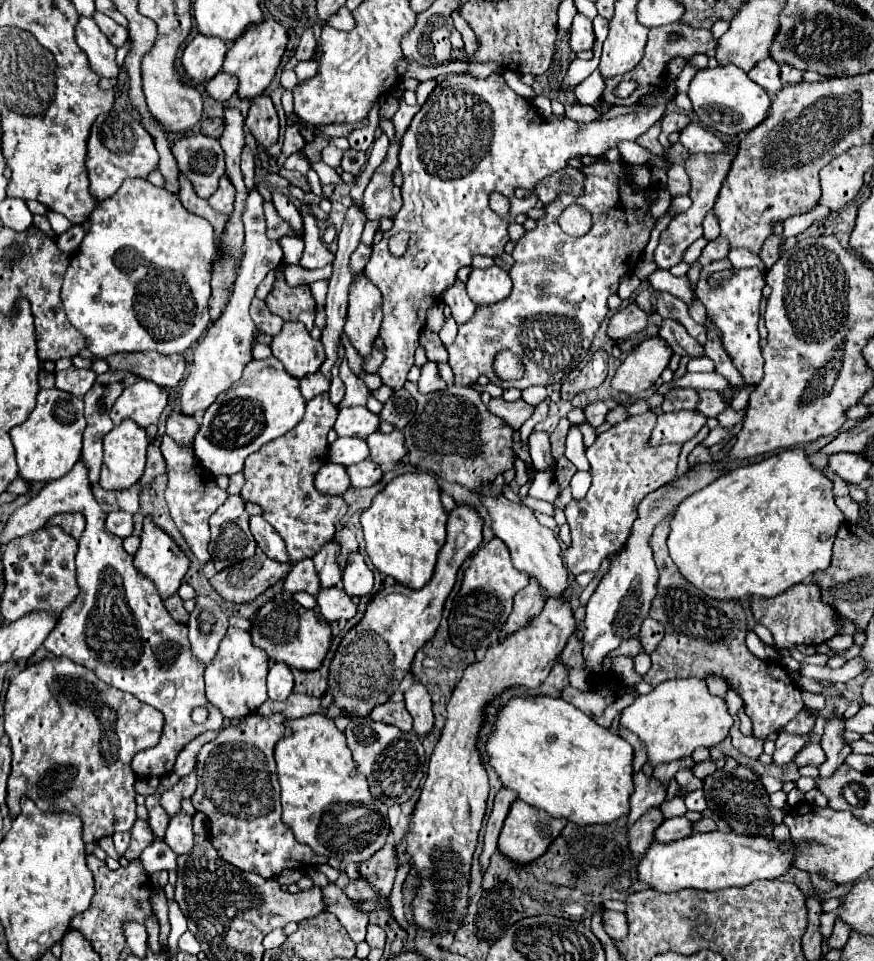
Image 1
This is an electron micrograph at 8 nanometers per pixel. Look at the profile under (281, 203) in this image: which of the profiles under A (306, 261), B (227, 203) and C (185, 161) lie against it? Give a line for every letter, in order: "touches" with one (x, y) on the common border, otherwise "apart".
A: touches (302, 223)
B: apart
C: apart

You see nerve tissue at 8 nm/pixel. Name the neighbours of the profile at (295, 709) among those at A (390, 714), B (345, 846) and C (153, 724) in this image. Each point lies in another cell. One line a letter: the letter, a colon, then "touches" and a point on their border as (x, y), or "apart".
A: apart
B: touches (307, 716)
C: apart

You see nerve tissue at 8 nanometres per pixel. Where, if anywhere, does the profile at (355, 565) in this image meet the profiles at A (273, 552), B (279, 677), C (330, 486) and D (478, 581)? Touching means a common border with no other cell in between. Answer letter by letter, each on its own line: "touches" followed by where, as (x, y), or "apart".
A: apart
B: apart
C: apart
D: apart

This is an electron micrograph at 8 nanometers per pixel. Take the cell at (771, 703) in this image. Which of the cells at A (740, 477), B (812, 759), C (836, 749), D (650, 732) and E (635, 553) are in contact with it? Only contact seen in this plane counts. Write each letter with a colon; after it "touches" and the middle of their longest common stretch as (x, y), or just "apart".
A: touches (686, 577)
B: apart
C: apart
D: touches (679, 676)
E: touches (654, 561)

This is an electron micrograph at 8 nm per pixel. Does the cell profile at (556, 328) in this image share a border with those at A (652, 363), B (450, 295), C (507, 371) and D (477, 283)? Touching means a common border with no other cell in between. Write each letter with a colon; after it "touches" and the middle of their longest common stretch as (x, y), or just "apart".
A: apart
B: touches (470, 317)
C: touches (516, 358)
D: touches (504, 297)

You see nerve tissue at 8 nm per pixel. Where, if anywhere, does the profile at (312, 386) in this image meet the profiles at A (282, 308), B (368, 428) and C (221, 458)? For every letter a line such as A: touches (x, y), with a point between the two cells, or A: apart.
A: apart
B: apart
C: touches (300, 391)

